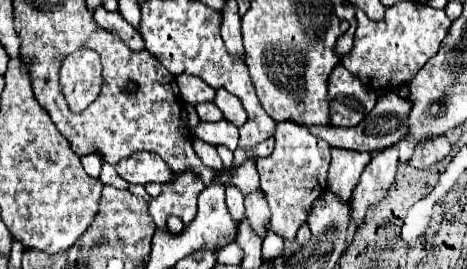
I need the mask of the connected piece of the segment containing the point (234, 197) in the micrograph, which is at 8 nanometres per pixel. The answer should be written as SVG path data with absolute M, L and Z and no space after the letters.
M234 185L226 187L226 205L232 217L238 219L244 215L244 195Z

